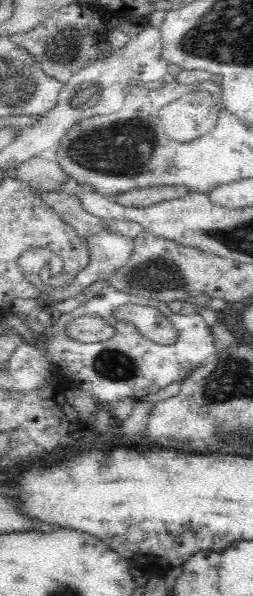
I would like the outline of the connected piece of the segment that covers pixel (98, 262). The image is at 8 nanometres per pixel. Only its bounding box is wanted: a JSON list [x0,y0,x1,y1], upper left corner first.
[62,229,134,299]

